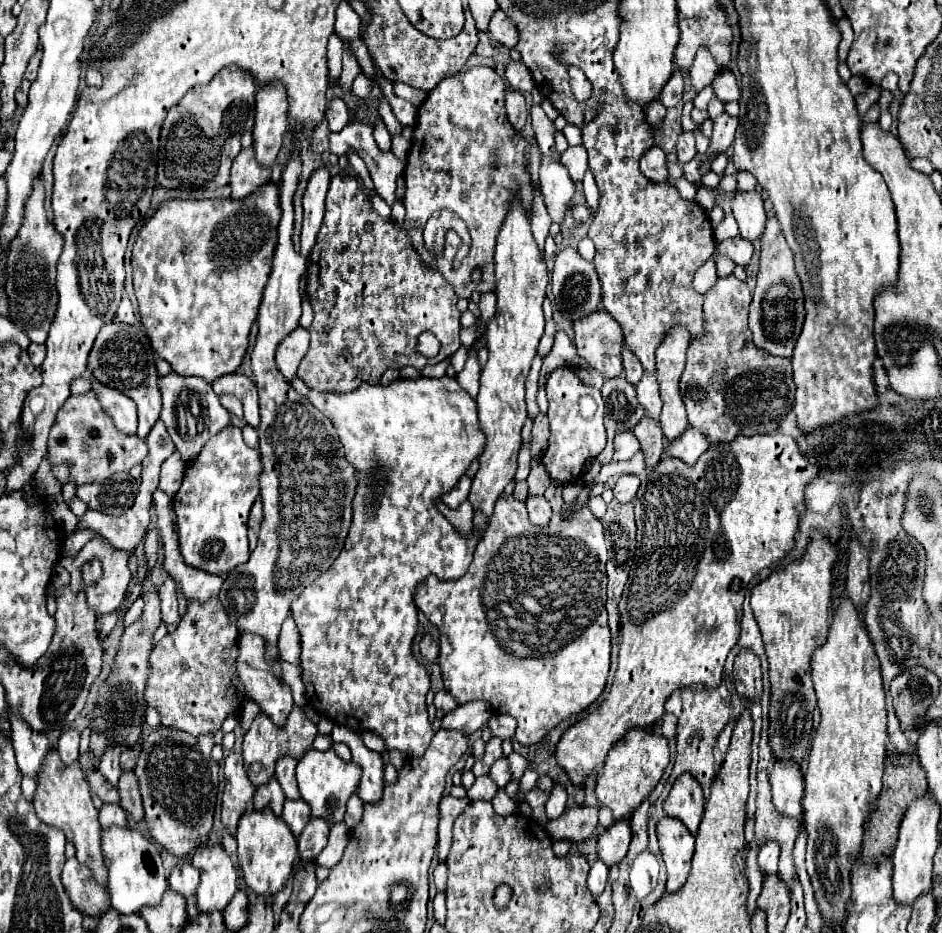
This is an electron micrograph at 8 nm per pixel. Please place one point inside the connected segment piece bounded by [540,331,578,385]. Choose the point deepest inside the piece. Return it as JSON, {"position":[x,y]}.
{"position":[563,351]}

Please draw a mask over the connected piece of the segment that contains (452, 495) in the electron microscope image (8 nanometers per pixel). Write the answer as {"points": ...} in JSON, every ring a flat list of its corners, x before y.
{"points":[[462,475,456,483,456,487,452,491,448,491,448,495,444,495,444,503,450,507,450,509,456,509,460,503,466,501,468,497,468,491,470,491,470,479,466,475]]}

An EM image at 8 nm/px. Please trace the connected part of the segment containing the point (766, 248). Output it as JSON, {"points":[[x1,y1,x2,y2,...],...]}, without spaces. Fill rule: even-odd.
{"points":[[770,217,766,221,766,231,762,235,760,273,750,303,750,329,754,333,756,347,768,351,770,355,790,357,794,343,802,331,802,321,804,321,804,295,800,281,794,273,792,251,784,235,780,233,776,219]]}

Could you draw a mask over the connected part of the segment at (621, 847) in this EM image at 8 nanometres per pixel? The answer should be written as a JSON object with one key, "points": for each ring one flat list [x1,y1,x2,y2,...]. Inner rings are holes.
{"points":[[618,821,618,823,610,825,598,837,598,845,596,845,598,859,602,859,608,867,618,865,626,857,630,837,632,837,632,833,630,833,630,827,628,827,628,821]]}

